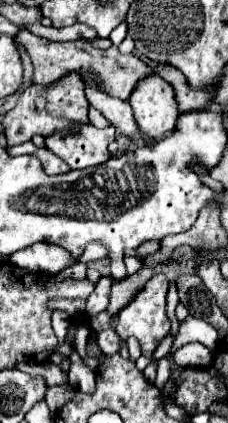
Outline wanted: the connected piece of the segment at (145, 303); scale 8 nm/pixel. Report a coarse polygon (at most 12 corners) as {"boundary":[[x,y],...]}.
{"boundary":[[154,275],[118,313],[122,339],[144,355],[170,333],[168,279]]}

